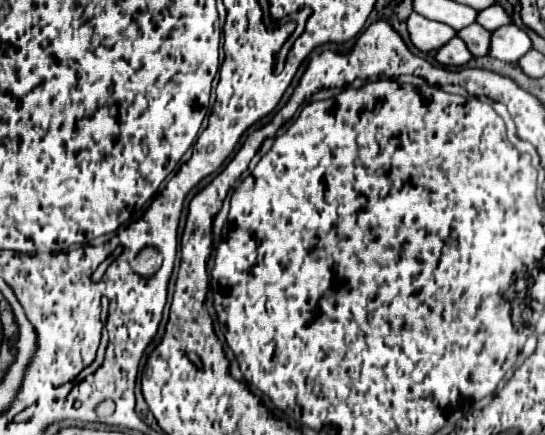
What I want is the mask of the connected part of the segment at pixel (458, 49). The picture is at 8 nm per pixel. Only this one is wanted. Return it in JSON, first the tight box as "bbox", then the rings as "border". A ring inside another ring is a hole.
{"bbox":[437,36,473,66],"border":[[[457,36],[451,38],[437,52],[437,60],[441,64],[445,64],[445,66],[465,66],[471,58],[473,58],[473,54],[469,54],[469,48],[465,46],[465,42],[461,38],[457,38]]]}

